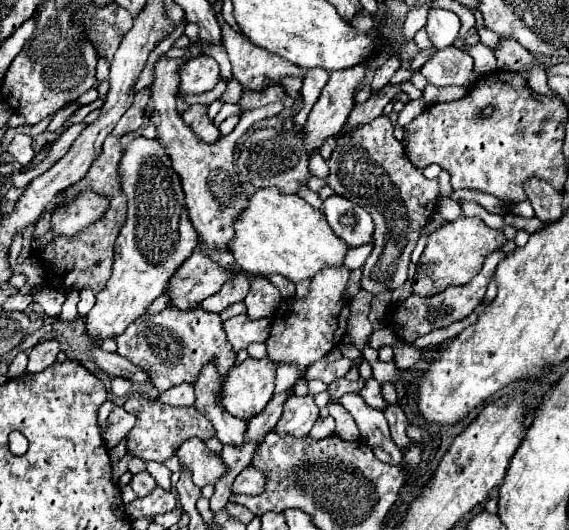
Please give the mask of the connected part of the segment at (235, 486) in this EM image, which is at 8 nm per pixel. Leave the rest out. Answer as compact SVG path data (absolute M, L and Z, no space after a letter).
M252 466L244 468L232 482L232 494L262 494L264 492L264 474Z

